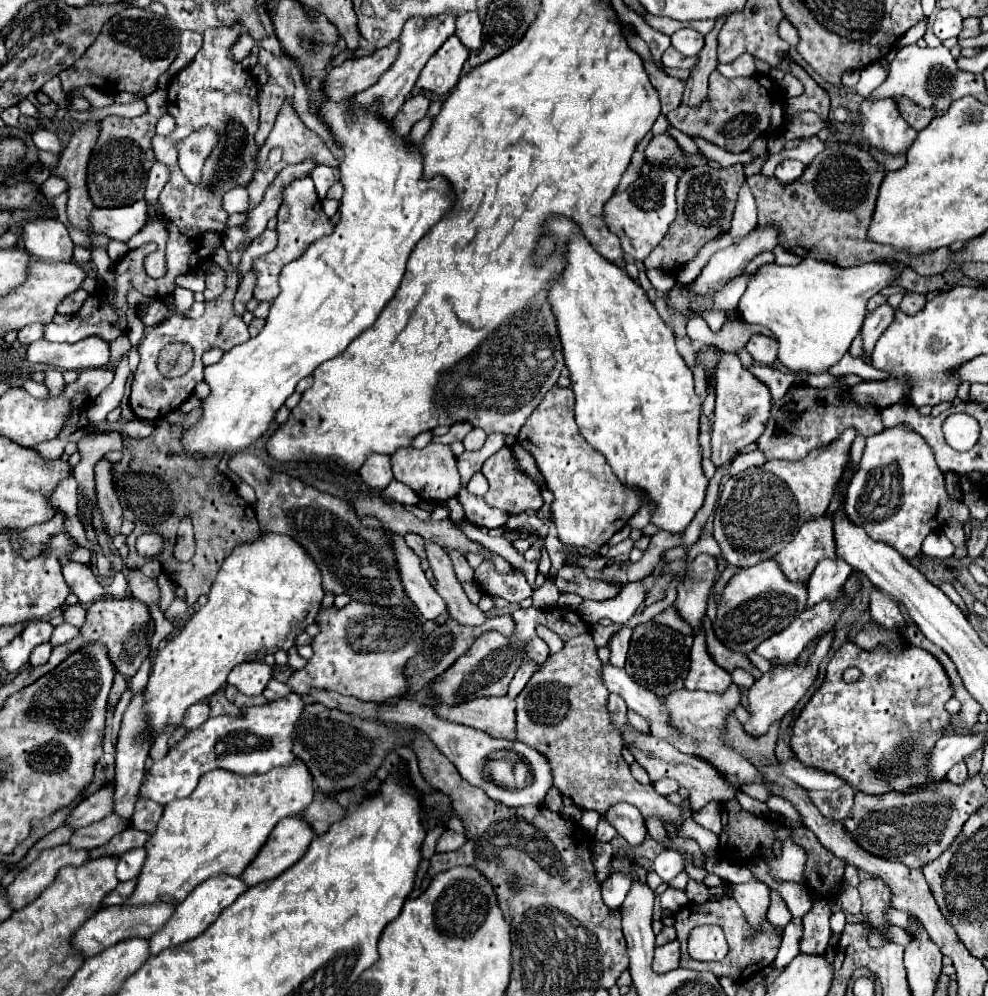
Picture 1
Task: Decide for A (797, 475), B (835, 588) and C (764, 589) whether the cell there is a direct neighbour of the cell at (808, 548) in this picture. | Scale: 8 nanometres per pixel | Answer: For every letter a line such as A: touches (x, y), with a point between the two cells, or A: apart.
A: touches (795, 534)
B: touches (818, 564)
C: touches (784, 575)

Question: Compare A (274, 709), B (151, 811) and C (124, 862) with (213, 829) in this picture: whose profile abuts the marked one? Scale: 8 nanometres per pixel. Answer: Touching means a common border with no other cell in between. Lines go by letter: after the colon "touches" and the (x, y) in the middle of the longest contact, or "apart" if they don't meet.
A: touches (228, 772)
B: touches (158, 821)
C: touches (142, 863)

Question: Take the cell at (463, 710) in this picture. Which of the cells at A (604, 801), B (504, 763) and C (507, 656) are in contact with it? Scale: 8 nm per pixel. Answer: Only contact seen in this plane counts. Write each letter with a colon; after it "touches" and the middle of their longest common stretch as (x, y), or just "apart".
A: touches (515, 719)
B: touches (471, 727)
C: touches (472, 700)

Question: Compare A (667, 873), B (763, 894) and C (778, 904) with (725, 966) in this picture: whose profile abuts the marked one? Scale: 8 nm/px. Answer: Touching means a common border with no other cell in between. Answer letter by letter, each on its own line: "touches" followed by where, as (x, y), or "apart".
A: apart
B: touches (744, 915)
C: touches (774, 925)

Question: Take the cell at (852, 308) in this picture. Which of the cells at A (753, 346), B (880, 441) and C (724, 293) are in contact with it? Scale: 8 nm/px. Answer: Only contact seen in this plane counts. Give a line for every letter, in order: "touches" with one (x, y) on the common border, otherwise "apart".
A: touches (777, 349)
B: apart
C: touches (741, 294)

